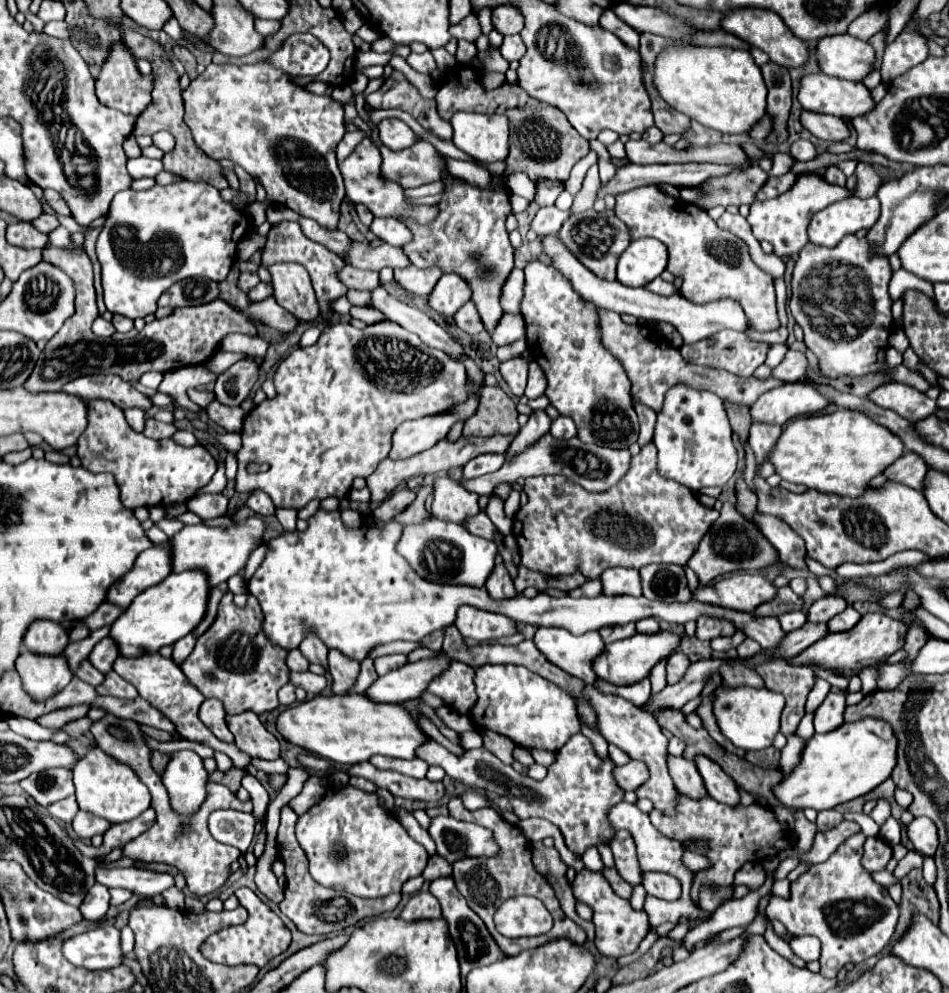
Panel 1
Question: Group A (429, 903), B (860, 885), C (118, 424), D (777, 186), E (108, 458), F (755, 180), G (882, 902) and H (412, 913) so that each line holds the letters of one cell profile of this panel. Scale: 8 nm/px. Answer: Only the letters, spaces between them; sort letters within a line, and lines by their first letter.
A H
B G
C E
D
F

